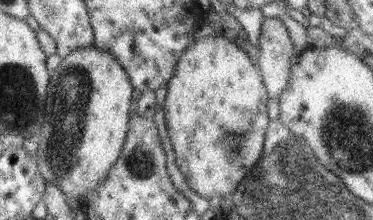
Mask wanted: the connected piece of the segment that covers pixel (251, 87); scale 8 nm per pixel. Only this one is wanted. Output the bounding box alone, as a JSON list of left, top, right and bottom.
[164,30,271,200]

